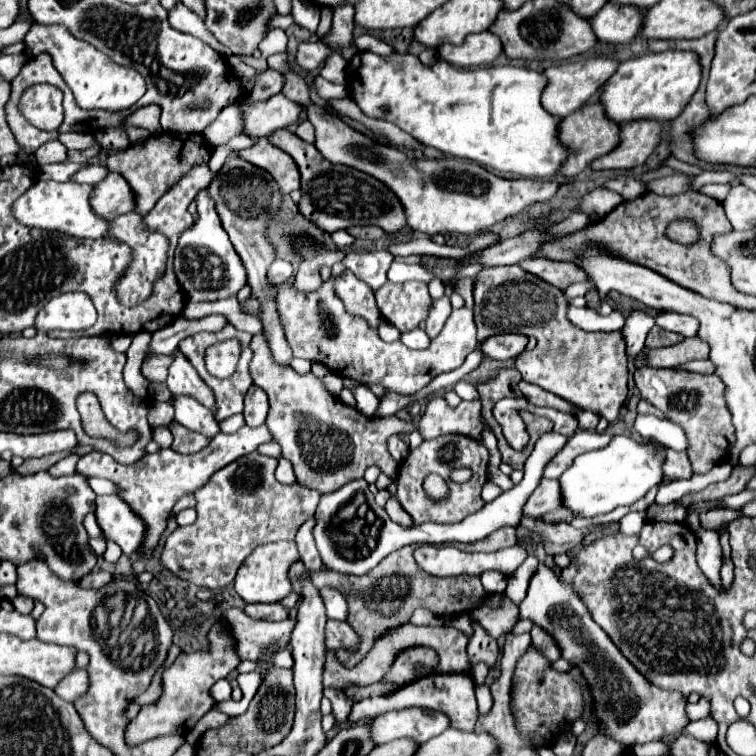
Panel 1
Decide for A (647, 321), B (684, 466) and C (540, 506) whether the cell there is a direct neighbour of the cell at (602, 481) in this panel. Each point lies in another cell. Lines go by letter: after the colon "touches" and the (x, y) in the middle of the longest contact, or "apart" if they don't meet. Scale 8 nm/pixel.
A: apart
B: touches (663, 463)
C: touches (562, 492)

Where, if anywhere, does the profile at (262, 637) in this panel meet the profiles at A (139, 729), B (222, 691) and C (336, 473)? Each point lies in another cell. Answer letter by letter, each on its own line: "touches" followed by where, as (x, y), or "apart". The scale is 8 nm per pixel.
A: touches (233, 638)
B: apart
C: apart

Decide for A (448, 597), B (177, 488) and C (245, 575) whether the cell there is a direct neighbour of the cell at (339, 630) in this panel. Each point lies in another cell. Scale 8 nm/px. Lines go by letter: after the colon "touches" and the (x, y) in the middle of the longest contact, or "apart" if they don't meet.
A: touches (356, 632)
B: apart
C: apart

